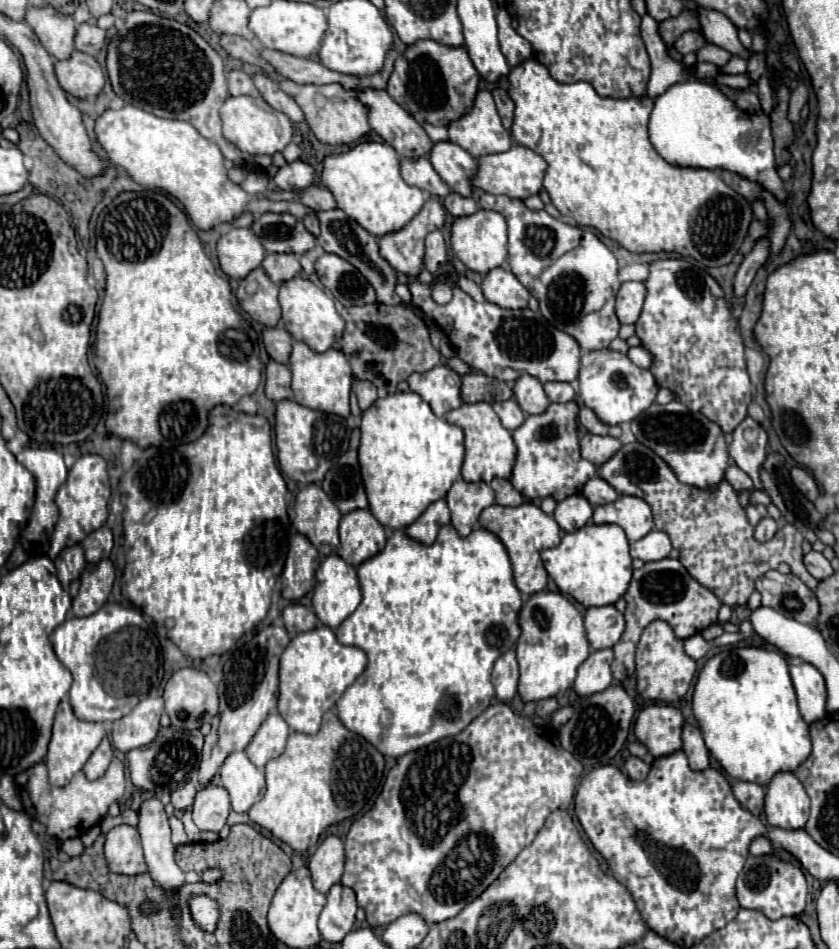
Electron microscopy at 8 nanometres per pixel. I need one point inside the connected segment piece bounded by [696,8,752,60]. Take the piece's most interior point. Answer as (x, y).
(719, 30)

